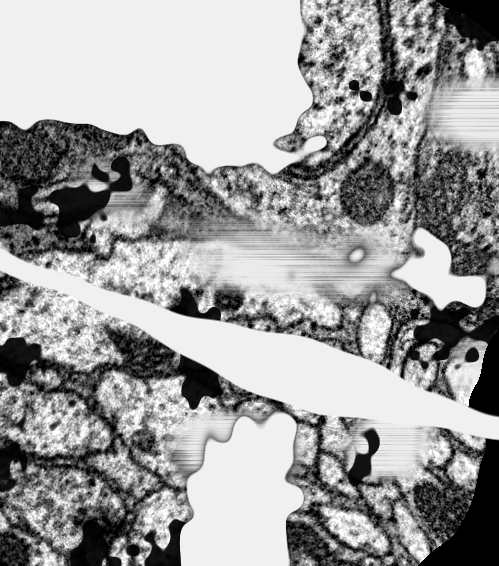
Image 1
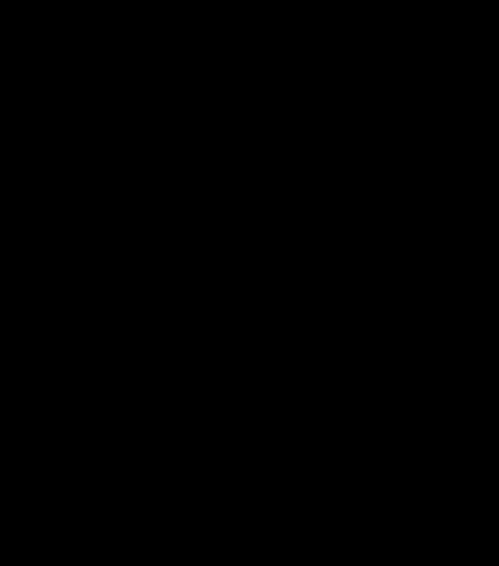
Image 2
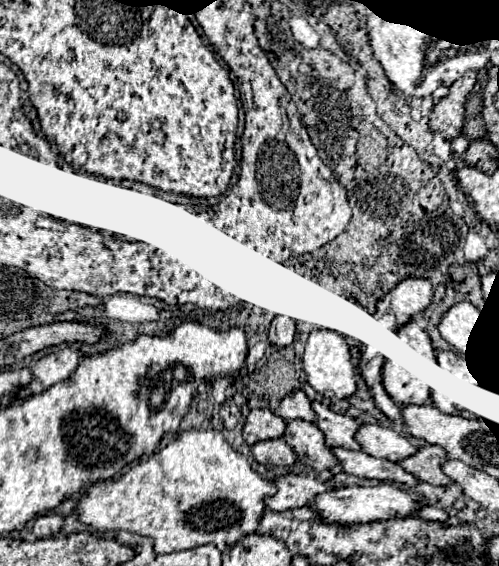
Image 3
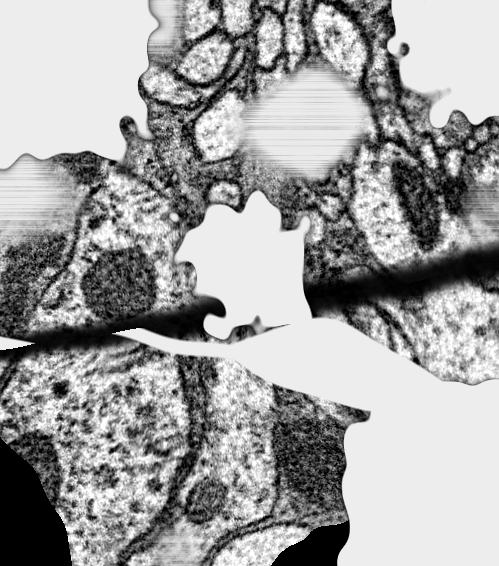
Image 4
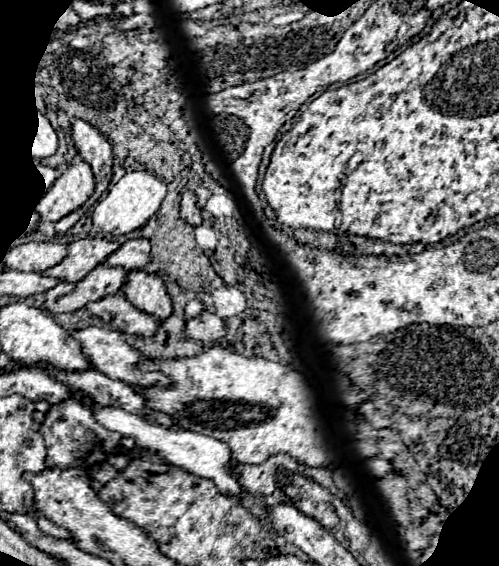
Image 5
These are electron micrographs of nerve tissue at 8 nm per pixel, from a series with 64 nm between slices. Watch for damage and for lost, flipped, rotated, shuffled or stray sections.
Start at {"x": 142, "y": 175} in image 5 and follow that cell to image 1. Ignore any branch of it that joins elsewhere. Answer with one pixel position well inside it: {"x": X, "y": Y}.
{"x": 374, "y": 327}

